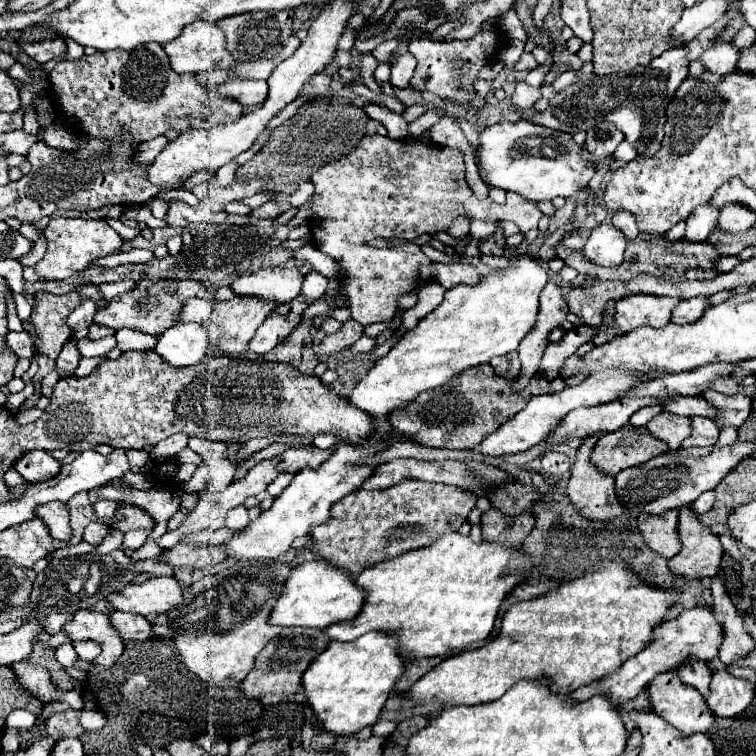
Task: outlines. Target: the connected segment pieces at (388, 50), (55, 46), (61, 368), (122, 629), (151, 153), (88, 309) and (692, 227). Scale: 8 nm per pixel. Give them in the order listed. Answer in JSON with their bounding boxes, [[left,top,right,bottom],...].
[[372,40,398,62],[21,39,67,65],[57,339,79,377],[109,611,152,643],[135,135,167,163],[67,299,95,339],[683,205,719,243]]

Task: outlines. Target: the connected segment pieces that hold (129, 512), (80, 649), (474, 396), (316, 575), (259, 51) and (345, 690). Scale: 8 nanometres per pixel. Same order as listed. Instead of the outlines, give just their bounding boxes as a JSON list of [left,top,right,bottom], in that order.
[[109,505,155,533],[73,641,101,661],[391,365,549,449],[269,561,365,629],[217,11,293,61],[301,631,405,737]]

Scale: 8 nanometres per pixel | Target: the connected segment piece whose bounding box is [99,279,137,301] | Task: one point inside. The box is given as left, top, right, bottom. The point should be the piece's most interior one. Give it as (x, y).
(108, 290)

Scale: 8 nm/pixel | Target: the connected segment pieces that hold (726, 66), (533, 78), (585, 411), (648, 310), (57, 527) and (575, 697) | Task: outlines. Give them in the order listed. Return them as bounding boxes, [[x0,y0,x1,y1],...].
[[697,43,739,75],[527,49,555,87],[547,397,669,445],[591,295,679,345],[35,503,71,543],[569,607,723,703]]

